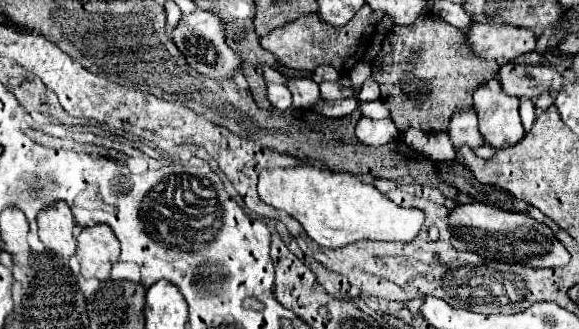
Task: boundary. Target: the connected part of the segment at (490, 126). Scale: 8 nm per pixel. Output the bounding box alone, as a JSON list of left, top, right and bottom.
[474,78,526,150]

